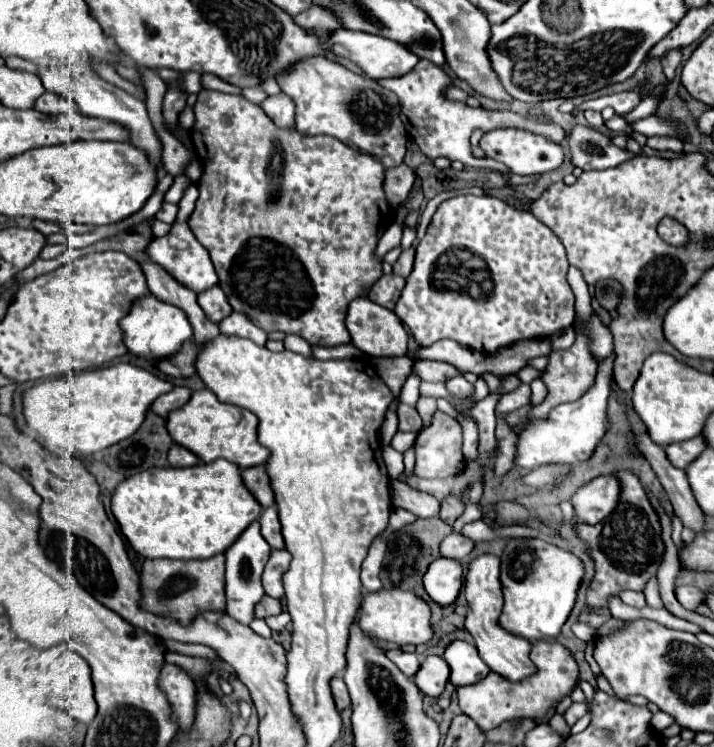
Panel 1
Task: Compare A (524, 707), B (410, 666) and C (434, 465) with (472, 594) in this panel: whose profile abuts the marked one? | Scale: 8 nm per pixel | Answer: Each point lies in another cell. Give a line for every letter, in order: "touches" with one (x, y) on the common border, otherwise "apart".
A: touches (523, 679)
B: apart
C: apart

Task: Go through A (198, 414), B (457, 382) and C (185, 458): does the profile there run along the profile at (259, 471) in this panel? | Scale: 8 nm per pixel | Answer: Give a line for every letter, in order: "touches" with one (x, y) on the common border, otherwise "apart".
A: touches (253, 466)
B: apart
C: apart

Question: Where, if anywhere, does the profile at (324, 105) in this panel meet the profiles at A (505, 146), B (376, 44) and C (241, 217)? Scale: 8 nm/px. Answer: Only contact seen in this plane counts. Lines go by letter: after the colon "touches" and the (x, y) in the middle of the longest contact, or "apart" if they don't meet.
A: apart
B: touches (371, 77)
C: touches (344, 143)

